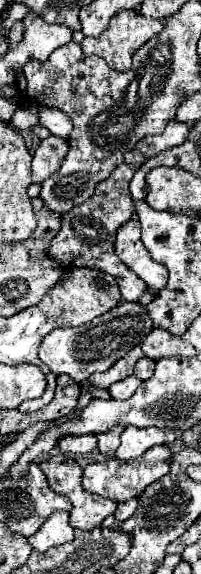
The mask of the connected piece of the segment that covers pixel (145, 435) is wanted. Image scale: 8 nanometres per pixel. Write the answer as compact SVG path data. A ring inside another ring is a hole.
M126 428L122 432L122 442L116 450L116 458L120 460L132 460L142 456L148 448L156 446L156 444L172 444L176 440L176 434L172 430L160 430L160 428Z

